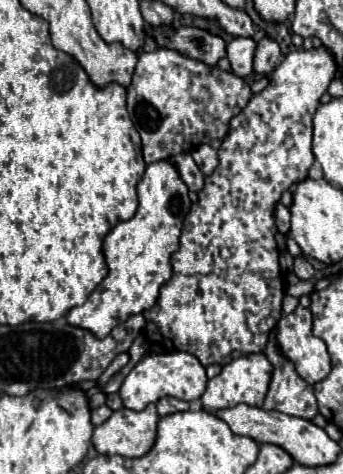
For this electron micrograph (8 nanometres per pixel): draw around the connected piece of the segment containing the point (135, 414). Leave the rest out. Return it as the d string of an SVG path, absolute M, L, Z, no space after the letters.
M154 403L142 411L124 407L94 429L92 443L102 455L116 453L122 457L142 457L156 441L158 419Z

